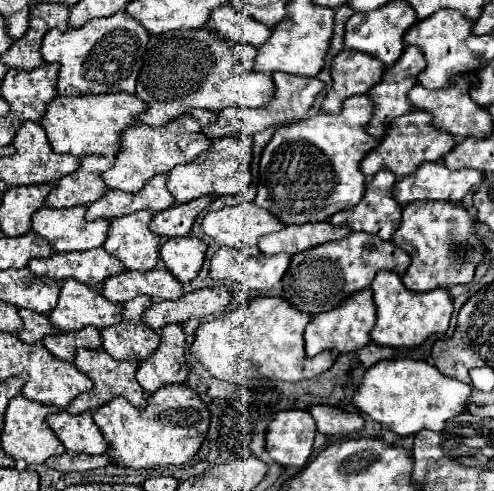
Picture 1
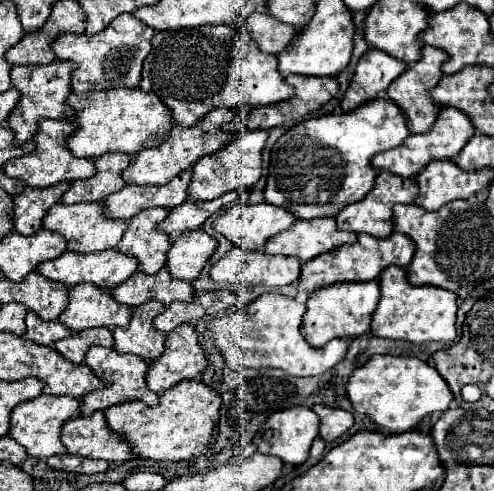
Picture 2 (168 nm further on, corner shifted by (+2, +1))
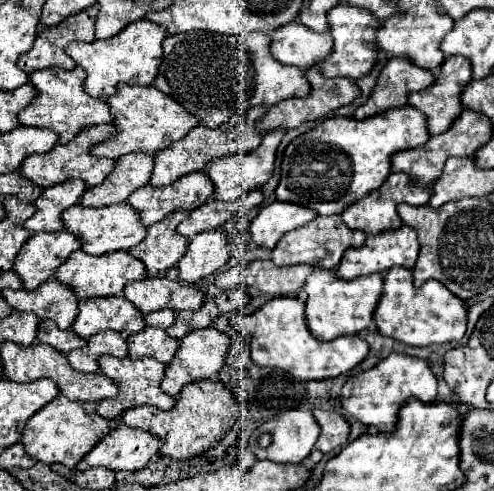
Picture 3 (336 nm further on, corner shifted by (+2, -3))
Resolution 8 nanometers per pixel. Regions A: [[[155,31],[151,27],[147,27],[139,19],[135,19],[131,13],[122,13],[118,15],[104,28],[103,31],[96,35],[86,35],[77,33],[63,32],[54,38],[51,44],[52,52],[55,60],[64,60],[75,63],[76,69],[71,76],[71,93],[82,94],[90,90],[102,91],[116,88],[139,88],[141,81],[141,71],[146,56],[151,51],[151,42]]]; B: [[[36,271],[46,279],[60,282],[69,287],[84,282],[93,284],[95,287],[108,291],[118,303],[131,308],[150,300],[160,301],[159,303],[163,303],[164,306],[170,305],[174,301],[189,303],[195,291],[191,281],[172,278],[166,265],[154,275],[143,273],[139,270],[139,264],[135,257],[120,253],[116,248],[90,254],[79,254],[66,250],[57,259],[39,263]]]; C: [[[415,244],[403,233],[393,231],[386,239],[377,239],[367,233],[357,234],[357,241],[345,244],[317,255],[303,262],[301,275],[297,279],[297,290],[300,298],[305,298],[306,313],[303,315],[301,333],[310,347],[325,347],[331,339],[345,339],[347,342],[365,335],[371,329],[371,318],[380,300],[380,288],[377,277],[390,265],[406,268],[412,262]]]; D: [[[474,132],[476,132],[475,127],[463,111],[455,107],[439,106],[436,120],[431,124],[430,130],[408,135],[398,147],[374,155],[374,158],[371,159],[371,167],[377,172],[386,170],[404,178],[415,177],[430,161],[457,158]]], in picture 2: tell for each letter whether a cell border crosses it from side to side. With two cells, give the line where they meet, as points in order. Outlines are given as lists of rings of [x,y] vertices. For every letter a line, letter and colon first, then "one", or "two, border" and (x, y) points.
A: one
B: two, border (138, 270), (117, 284), (109, 292)
C: two, border (376, 279), (361, 282), (339, 282), (320, 289), (318, 288), (304, 297)
D: one

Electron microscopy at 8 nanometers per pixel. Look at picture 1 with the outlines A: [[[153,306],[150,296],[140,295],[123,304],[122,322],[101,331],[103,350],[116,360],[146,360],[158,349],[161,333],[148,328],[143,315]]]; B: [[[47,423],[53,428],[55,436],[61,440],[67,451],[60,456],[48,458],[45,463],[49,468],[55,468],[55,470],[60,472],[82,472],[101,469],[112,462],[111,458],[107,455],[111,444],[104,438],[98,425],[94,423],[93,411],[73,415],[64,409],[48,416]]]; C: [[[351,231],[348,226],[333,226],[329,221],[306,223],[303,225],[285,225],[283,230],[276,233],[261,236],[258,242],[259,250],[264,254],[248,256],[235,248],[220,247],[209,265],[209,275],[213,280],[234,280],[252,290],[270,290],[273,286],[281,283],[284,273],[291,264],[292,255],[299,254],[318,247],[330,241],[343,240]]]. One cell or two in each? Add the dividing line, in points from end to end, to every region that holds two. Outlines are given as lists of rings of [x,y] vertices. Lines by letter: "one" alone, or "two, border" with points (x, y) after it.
A: one
B: two, border (67, 451), (87, 453), (106, 454)
C: two, border (264, 254), (285, 251), (291, 255)

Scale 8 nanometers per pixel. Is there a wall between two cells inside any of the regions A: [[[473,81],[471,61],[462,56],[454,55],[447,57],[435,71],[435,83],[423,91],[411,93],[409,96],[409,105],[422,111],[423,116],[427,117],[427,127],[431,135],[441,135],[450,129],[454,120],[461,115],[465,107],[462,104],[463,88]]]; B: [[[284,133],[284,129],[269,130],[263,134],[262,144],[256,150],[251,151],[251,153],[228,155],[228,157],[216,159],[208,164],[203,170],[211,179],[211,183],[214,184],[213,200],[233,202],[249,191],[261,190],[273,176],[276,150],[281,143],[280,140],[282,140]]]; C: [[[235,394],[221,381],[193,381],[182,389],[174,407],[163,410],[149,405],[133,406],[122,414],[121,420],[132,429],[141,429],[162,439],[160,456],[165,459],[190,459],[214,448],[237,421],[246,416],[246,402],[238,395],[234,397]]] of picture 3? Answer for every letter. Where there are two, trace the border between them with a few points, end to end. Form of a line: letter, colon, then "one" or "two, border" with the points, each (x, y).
A: one
B: one
C: one

